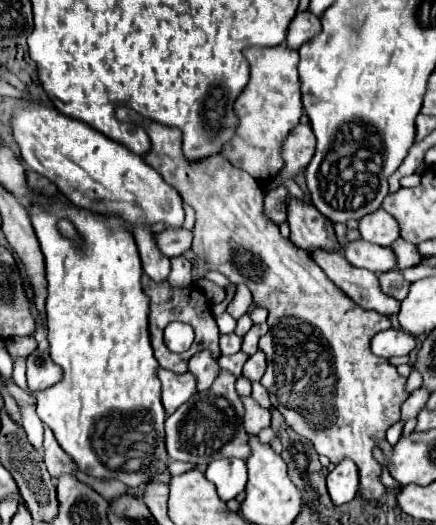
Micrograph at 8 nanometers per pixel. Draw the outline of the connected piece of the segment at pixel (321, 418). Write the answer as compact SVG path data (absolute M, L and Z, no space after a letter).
M117 107L117 117L133 123L143 123L151 139L151 153L145 155L145 161L169 183L173 185L183 201L191 205L197 213L193 227L193 271L197 277L205 277L209 271L219 271L229 277L235 285L247 285L253 297L261 297L261 303L269 309L267 325L269 333L259 339L259 349L267 357L267 371L261 379L261 385L269 391L271 405L279 409L289 427L307 437L319 455L329 457L333 465L341 459L351 459L359 469L359 497L363 501L379 499L387 493L387 487L381 483L381 463L375 459L373 451L379 447L377 441L385 439L385 431L399 421L401 403L405 395L405 377L385 359L371 353L369 345L373 335L391 327L391 319L377 311L367 311L353 303L329 277L319 269L319 265L299 249L289 239L283 239L279 227L263 215L263 187L245 171L233 167L225 161L223 155L213 155L199 163L189 163L181 151L181 131L175 127L161 125L151 119L143 119L131 109Z

